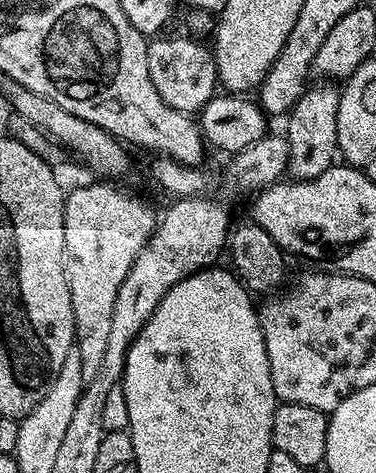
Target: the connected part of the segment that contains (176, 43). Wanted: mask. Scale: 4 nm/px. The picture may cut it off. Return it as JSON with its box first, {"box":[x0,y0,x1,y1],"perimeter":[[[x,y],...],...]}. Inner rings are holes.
{"box":[147,35,218,114],"perimeter":[[[158,35],[149,40],[147,50],[147,70],[151,70],[151,82],[159,90],[159,98],[171,110],[190,114],[200,113],[202,106],[218,91],[217,63],[212,47],[208,43],[200,44],[189,36]]]}

